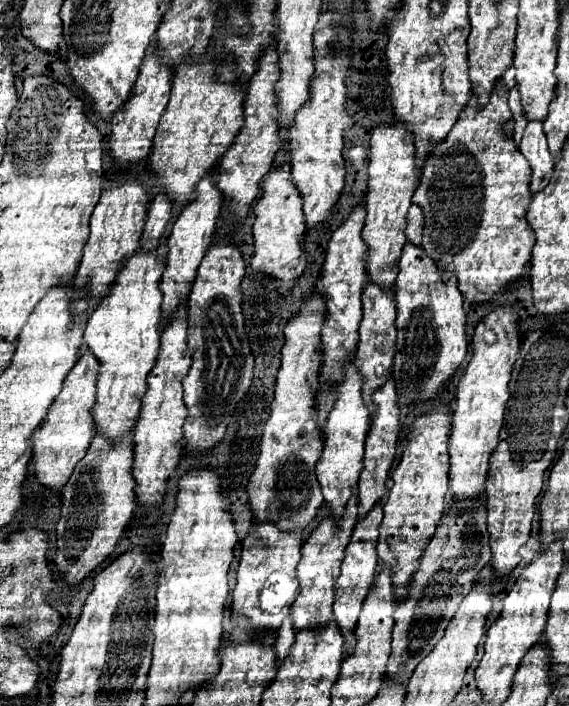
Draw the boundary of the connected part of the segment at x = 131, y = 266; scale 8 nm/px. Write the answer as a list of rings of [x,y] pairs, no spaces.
[[[137,250],[131,262],[127,262],[119,272],[109,296],[103,298],[97,310],[89,316],[85,328],[83,342],[99,360],[97,394],[91,416],[97,432],[109,440],[121,440],[135,428],[141,412],[141,398],[147,392],[147,374],[155,366],[159,354],[159,320],[163,316],[163,294],[159,290],[159,282],[165,264],[159,264],[157,256],[159,250]]]

